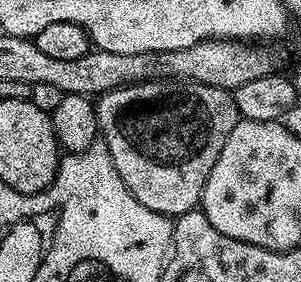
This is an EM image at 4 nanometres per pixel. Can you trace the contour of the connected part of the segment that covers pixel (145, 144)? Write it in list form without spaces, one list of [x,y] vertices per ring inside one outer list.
[[[148,78],[142,82],[121,84],[117,88],[111,88],[108,92],[102,93],[94,101],[94,105],[95,113],[99,119],[102,143],[106,144],[109,154],[113,158],[113,166],[117,166],[117,174],[121,178],[121,182],[125,182],[125,186],[131,191],[133,198],[137,198],[137,202],[141,206],[154,212],[160,212],[162,216],[172,218],[192,211],[200,203],[203,187],[209,178],[209,170],[213,170],[213,162],[217,162],[217,154],[221,154],[221,146],[225,146],[225,138],[229,138],[233,126],[237,126],[241,119],[239,110],[235,105],[234,95],[228,89],[182,78]]]

